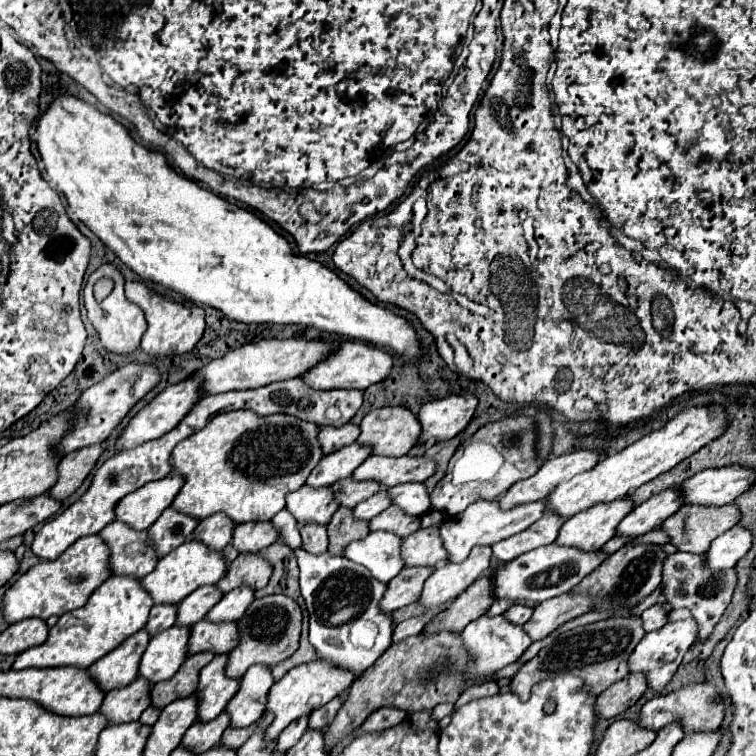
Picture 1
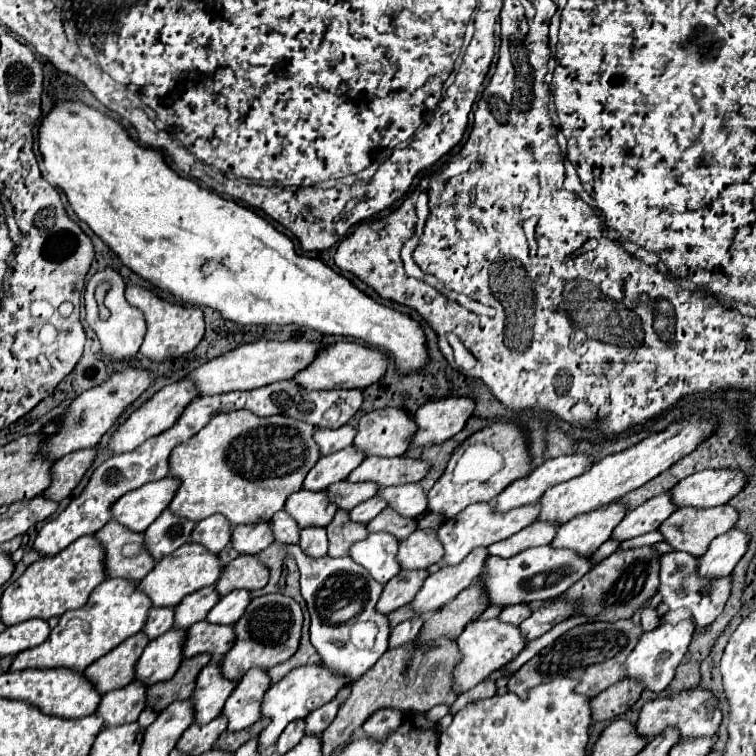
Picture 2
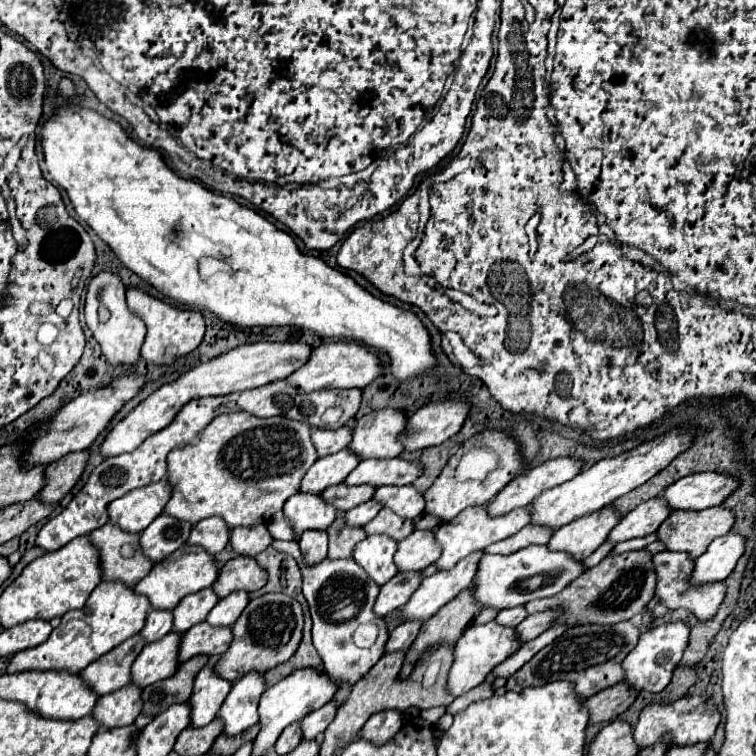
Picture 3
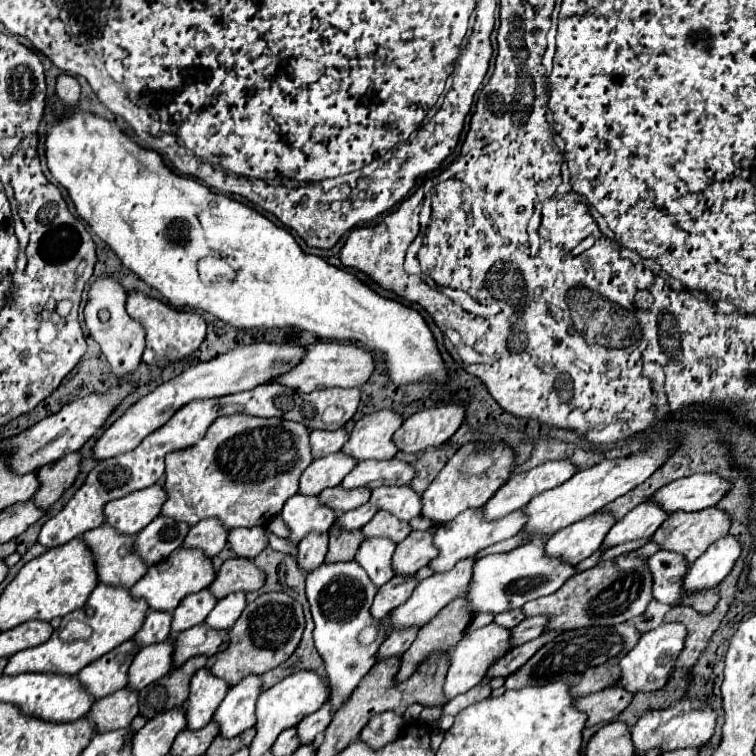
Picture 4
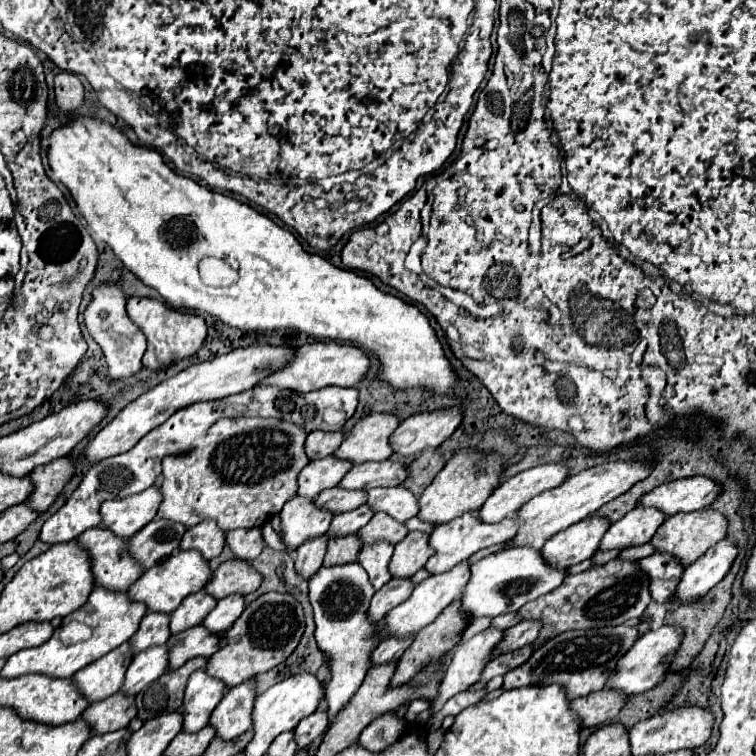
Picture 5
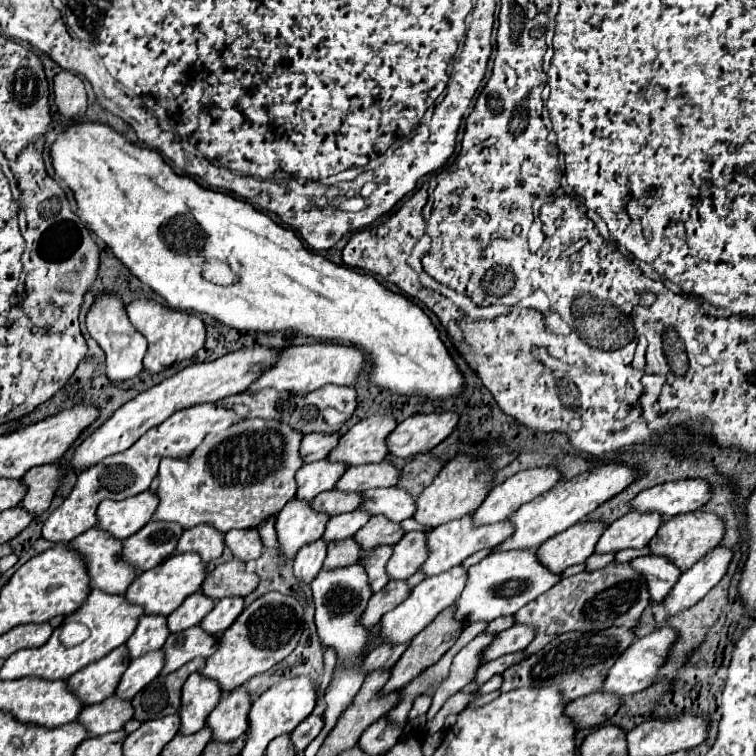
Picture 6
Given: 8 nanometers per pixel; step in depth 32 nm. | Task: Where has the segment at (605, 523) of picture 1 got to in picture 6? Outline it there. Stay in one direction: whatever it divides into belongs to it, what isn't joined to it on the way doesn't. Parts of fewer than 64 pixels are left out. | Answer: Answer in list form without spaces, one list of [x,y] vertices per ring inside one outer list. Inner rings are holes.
[[[578,522],[542,544],[538,548],[538,558],[550,572],[562,574],[568,566],[582,564],[594,554],[596,542],[604,530],[606,526],[602,522]]]

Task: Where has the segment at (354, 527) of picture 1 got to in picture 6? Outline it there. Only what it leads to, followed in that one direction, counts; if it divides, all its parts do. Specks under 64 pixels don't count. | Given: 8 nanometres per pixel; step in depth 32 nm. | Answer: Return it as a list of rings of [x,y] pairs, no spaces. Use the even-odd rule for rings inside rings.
[[[346,538],[342,542],[332,542],[328,544],[328,554],[324,560],[324,568],[332,570],[338,566],[350,566],[356,564],[360,558],[362,548],[358,546],[358,542],[354,538]]]

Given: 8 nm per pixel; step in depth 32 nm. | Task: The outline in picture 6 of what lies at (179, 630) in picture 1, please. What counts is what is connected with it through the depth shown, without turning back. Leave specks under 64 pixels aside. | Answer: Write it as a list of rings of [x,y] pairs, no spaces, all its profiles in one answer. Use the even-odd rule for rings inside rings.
[[[162,648],[152,650],[150,654],[142,654],[140,658],[134,658],[130,662],[128,670],[124,672],[120,684],[118,684],[116,696],[124,698],[124,700],[134,698],[144,686],[148,686],[154,678],[160,676],[162,668],[164,668],[164,652],[162,652]]]

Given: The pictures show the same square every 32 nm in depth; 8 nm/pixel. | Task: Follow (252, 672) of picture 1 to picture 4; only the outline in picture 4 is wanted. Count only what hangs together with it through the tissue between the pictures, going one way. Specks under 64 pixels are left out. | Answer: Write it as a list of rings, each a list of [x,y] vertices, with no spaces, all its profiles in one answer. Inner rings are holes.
[[[256,674],[242,678],[242,682],[230,688],[214,714],[214,722],[220,724],[220,736],[234,738],[256,724],[256,700],[260,692],[262,680]]]

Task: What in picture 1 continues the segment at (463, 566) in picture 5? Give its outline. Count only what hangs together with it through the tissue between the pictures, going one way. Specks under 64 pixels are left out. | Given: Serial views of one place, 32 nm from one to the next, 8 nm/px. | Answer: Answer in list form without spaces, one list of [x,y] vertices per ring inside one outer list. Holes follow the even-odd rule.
[[[474,546],[464,562],[440,564],[436,572],[426,580],[420,604],[438,606],[456,598],[476,578],[486,574],[486,570],[490,568],[490,558],[492,558],[490,546]]]

